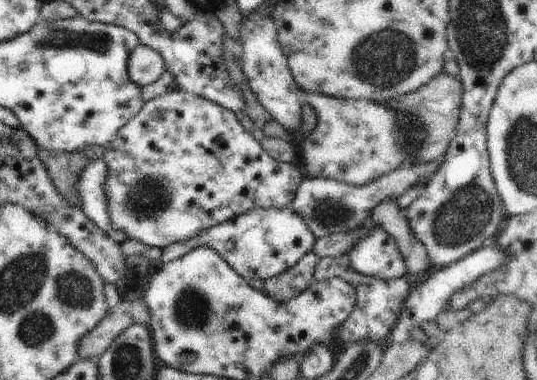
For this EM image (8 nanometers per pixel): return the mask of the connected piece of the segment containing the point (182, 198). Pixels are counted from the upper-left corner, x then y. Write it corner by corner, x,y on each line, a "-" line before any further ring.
181,89
171,93
164,93
151,101
145,102
142,110
138,111
138,114
134,115
121,129
118,129
116,137
106,145
104,155
104,161
108,169
106,173
106,203
108,203
108,215
110,215
112,229
123,232
126,240
135,239
148,247
157,247
161,250
176,242
192,240
198,237
200,233
210,231
216,225
226,223
230,219
234,219
234,217
252,211
252,209
284,209
291,206
296,191
305,177
301,166
272,159
261,147
261,143
256,141
251,133
248,133
242,127
238,117
232,111
218,105
218,103

